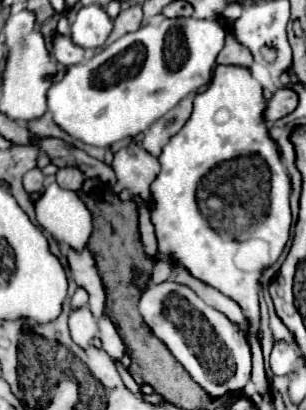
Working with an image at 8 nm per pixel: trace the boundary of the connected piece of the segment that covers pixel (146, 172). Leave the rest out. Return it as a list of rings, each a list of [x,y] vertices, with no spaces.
[[[129,144],[127,148],[115,154],[111,166],[117,176],[117,184],[113,186],[113,190],[129,190],[131,194],[139,196],[151,210],[155,206],[151,184],[161,172],[159,160],[151,156],[147,150],[143,150],[139,144]]]

